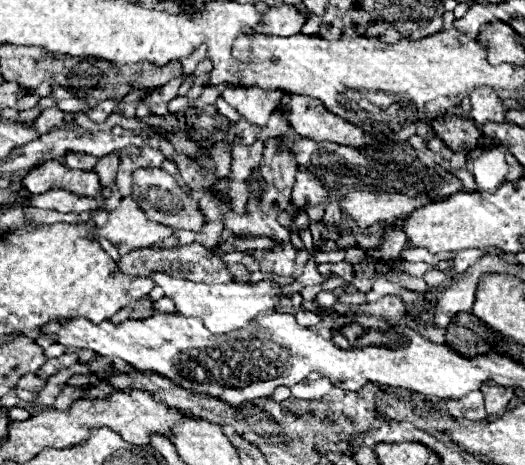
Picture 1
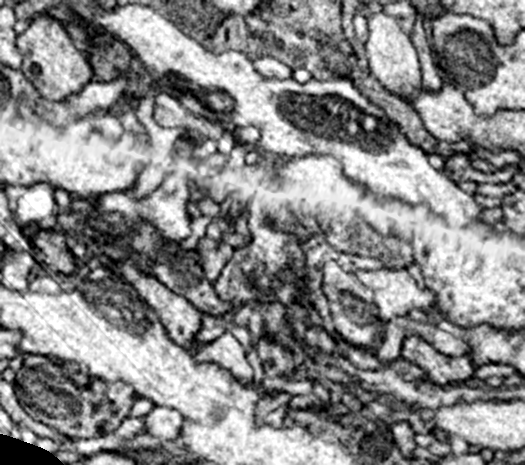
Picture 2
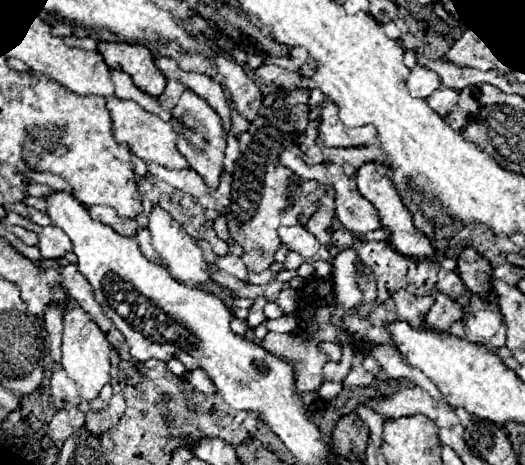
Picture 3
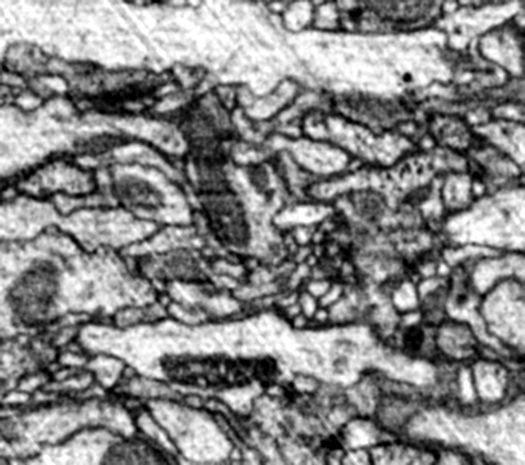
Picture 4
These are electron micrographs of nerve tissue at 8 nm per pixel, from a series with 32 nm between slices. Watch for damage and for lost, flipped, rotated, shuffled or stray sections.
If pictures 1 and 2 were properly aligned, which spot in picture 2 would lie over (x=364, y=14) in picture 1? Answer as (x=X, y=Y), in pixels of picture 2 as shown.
(x=92, y=397)

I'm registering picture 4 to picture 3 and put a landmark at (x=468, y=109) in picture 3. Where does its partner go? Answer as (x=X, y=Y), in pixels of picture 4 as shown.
(x=348, y=9)

